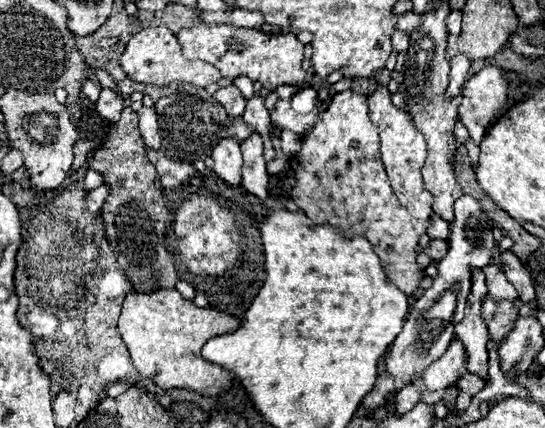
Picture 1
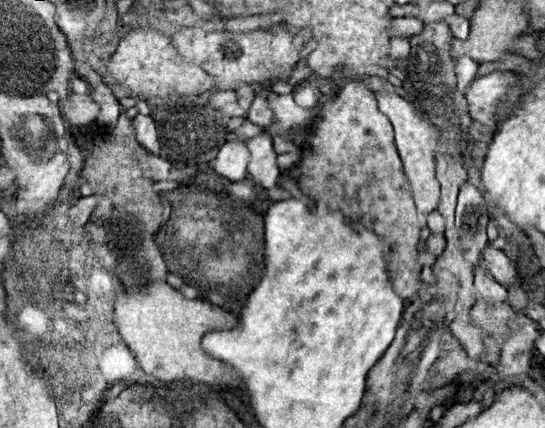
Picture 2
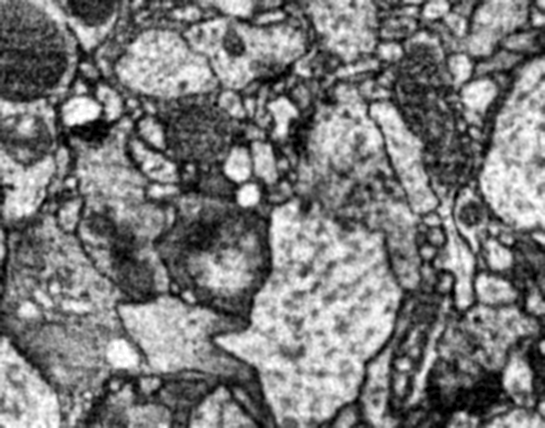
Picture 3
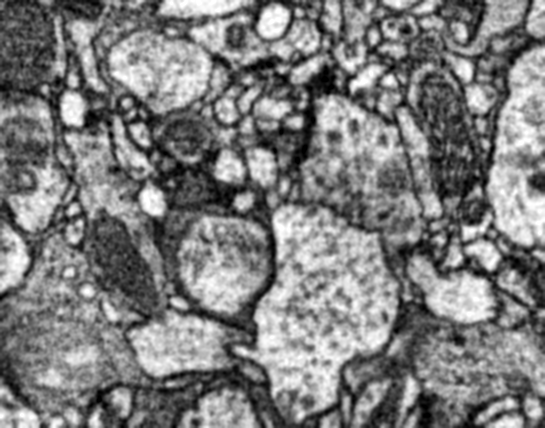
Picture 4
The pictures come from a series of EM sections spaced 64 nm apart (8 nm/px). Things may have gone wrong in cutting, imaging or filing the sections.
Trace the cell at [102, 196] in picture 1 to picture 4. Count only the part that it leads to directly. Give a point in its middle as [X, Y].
[73, 234]

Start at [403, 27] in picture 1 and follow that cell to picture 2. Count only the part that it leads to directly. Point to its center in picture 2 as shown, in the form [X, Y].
[404, 28]

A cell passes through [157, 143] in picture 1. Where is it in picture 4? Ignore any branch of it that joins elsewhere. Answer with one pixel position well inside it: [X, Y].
[139, 132]

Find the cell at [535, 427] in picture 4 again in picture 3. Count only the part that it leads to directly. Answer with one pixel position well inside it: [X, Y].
[518, 381]

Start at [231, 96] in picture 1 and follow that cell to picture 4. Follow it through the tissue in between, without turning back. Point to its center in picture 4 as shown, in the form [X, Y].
[226, 111]

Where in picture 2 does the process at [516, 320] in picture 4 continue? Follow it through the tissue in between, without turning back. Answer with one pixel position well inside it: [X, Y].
[487, 291]

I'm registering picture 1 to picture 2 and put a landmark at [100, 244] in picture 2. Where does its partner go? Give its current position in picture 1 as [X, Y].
[112, 244]

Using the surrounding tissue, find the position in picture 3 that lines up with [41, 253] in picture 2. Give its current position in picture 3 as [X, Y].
[34, 252]

